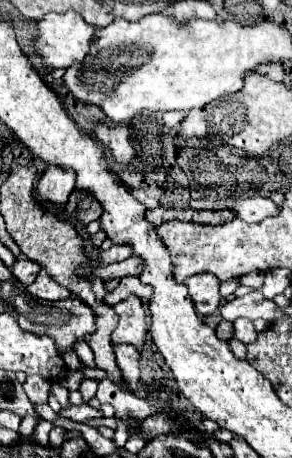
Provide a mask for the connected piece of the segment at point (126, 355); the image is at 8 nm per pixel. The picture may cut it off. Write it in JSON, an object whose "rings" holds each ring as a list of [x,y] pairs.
{"rings":[[[116,345],[114,353],[116,353],[116,365],[120,367],[120,373],[124,375],[126,391],[138,391],[142,387],[138,383],[140,381],[140,367],[138,367],[140,353],[132,345]]]}

